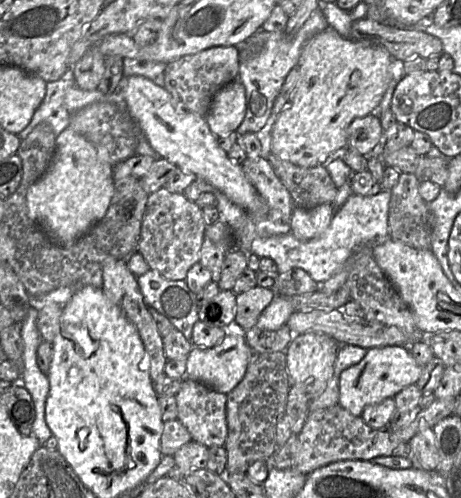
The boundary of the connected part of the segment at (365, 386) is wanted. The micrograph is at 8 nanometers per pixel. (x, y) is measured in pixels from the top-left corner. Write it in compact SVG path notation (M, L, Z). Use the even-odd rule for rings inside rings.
M408 345L371 347L357 364L343 370L339 376L339 405L355 416L366 406L394 397L404 387L416 384L423 367L411 355Z

